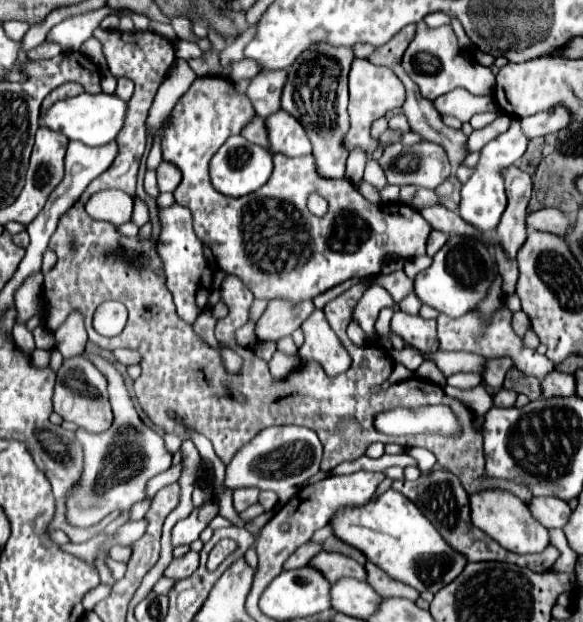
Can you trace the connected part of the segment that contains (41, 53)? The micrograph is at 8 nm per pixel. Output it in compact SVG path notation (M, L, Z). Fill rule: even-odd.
M41 43L39 47L31 49L27 53L27 57L33 59L33 61L37 61L37 59L51 59L51 57L55 57L59 53L61 53L61 47L59 45L55 45L55 43Z

